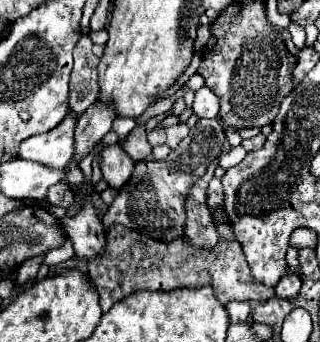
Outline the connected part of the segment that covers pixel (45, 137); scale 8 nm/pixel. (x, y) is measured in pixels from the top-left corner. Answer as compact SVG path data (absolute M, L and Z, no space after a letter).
M69 114L55 130L27 138L23 146L19 146L19 154L21 158L39 162L47 168L63 168L73 154L73 130L75 118Z

